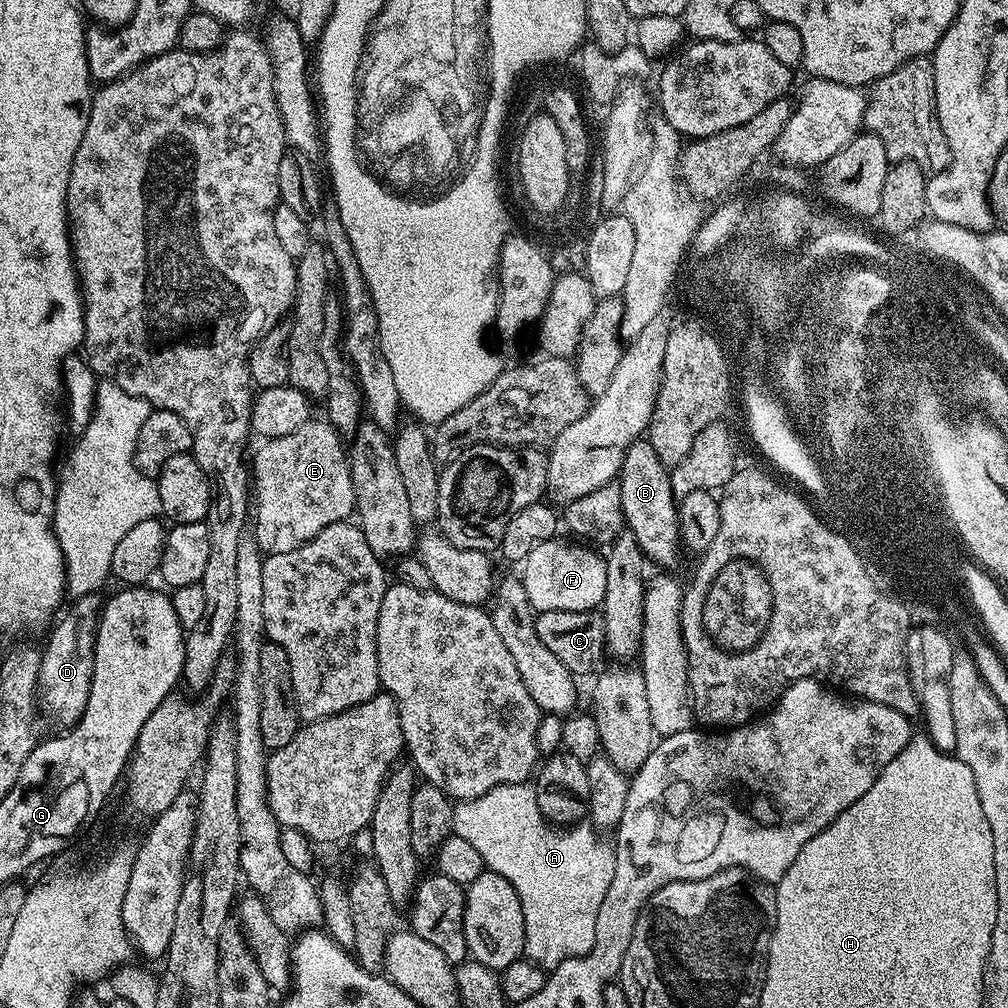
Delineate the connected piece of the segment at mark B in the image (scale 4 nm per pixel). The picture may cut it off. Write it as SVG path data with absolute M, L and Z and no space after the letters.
M646 438L635 442L624 451L624 460L620 463L620 475L618 487L622 498L622 510L624 511L624 523L627 531L634 534L638 546L642 546L645 557L656 564L661 564L661 569L672 570L672 567L680 560L682 545L680 543L680 521L678 519L678 504L672 494L672 478L669 469L658 458L652 444Z

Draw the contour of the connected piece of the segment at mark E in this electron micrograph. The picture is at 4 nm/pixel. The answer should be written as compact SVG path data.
M313 418L298 426L294 434L282 434L282 438L261 443L256 457L250 460L250 472L254 477L254 539L261 552L273 556L294 550L317 536L326 526L339 520L348 520L353 515L356 491L352 481L350 452L344 440L345 437L327 419Z

